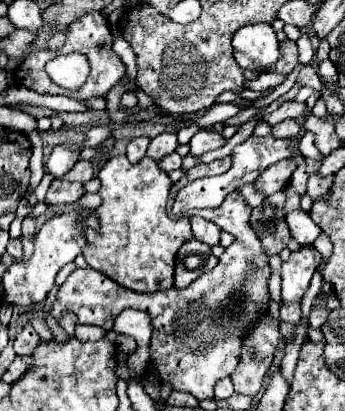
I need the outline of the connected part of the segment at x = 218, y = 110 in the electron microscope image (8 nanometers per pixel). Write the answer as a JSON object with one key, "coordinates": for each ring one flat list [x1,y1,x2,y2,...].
{"coordinates":[[223,103,223,105,213,105,205,115,201,115,201,117,197,117,193,121,197,121,203,127,207,127,207,125,215,125,215,123,225,123,229,117,233,117,237,113,239,113,237,105]]}

